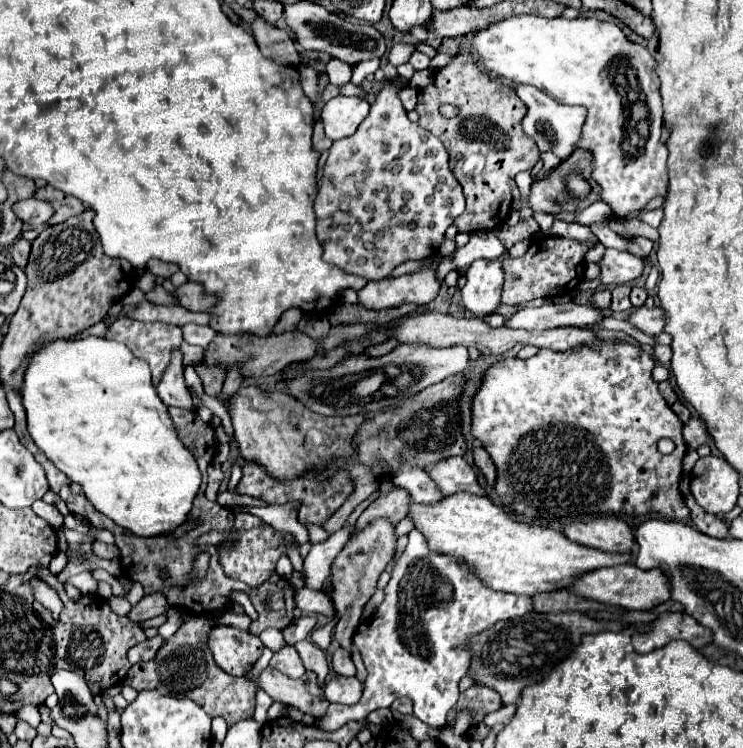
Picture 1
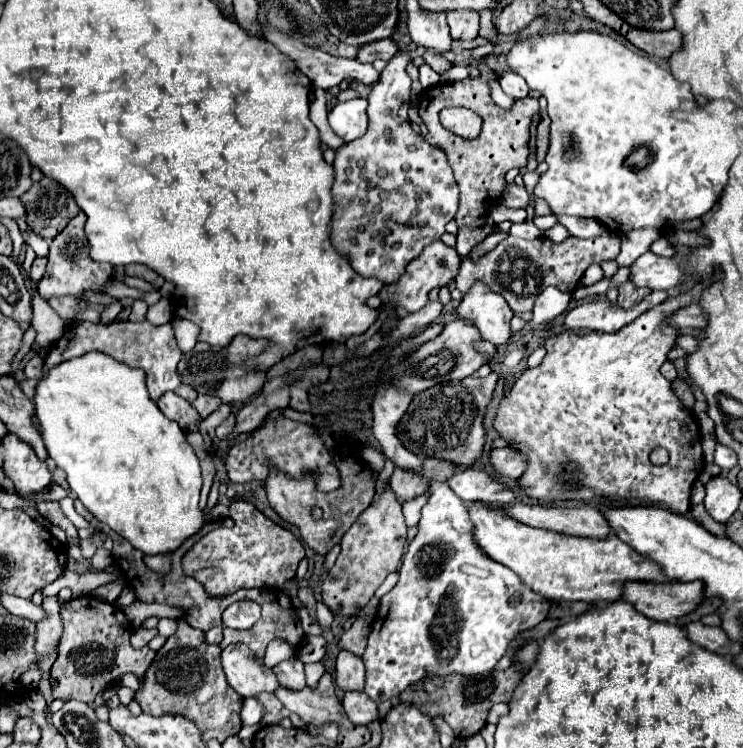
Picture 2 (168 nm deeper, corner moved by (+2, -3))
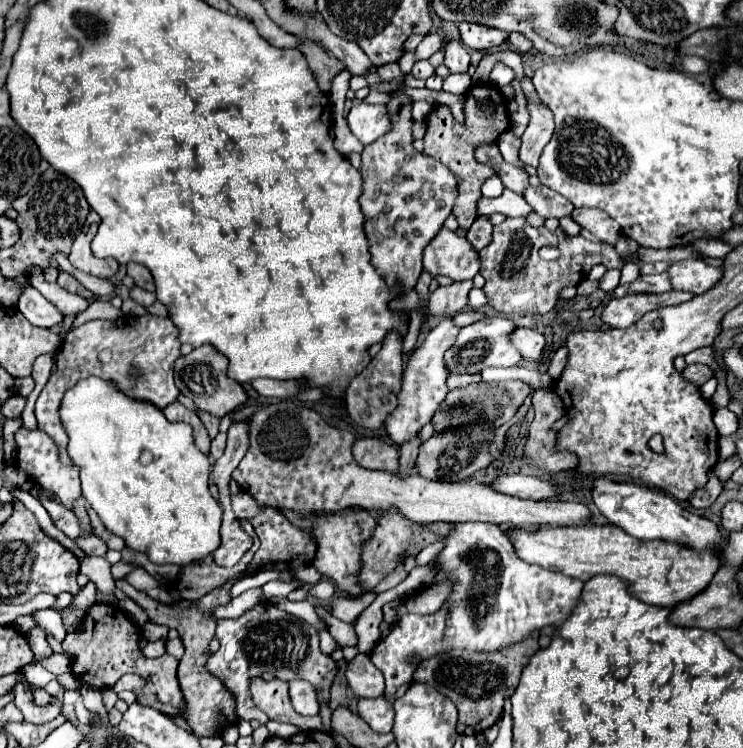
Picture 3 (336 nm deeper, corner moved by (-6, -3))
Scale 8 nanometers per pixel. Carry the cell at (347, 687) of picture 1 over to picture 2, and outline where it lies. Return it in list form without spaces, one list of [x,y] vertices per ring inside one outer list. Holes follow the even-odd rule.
[[[345,692],[341,704],[353,724],[369,724],[377,718],[377,706],[365,692]]]

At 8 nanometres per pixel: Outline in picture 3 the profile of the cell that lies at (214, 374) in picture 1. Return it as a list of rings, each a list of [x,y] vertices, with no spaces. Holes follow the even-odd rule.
[[[199,414],[199,418],[201,418],[201,422],[205,424],[205,428],[207,428],[207,432],[209,432],[209,438],[213,440],[215,436],[217,436],[217,426],[219,426],[219,418],[215,418],[215,416],[211,416],[211,414]]]

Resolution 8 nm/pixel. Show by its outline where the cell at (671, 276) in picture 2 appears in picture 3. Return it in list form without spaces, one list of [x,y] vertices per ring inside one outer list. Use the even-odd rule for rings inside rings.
[[[681,260],[669,268],[669,276],[675,290],[703,294],[721,280],[723,268],[713,268],[703,260]]]

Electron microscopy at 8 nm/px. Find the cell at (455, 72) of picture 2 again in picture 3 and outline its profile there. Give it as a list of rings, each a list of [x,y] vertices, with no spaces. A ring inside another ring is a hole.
[[[497,62],[495,68],[493,68],[493,72],[490,73],[489,82],[501,88],[501,86],[507,86],[513,78],[515,78],[515,72],[509,66]]]

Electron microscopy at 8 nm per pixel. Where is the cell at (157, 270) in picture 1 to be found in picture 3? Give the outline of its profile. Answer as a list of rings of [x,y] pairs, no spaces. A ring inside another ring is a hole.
[[[129,262],[127,264],[127,274],[135,280],[135,284],[143,290],[149,290],[149,292],[155,292],[155,284],[153,284],[153,276],[151,272],[141,266],[141,264],[135,264],[135,262]]]

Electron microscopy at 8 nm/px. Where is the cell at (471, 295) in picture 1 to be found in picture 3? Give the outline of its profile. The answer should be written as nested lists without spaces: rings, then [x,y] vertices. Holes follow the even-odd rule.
[[[519,328],[511,334],[511,340],[523,354],[525,362],[537,362],[545,350],[545,338],[535,328]]]

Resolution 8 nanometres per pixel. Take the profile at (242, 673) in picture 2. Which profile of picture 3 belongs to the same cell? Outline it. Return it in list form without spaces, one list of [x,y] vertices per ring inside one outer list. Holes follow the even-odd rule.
[[[255,678],[251,682],[251,694],[253,702],[259,710],[263,710],[269,720],[299,726],[301,731],[322,730],[322,720],[320,715],[303,717],[295,714],[291,700],[289,700],[289,684],[287,682],[265,682],[261,678]]]

